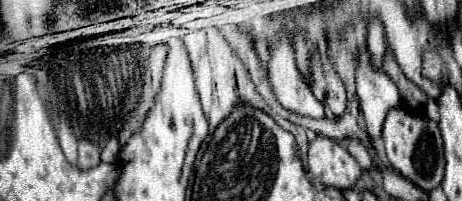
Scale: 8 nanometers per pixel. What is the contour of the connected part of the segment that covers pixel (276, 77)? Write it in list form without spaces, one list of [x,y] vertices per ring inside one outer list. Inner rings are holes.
[[[280,33],[280,39],[270,47],[268,77],[282,107],[312,119],[324,119],[324,105],[314,97],[310,85],[296,69],[294,51],[286,33]]]

